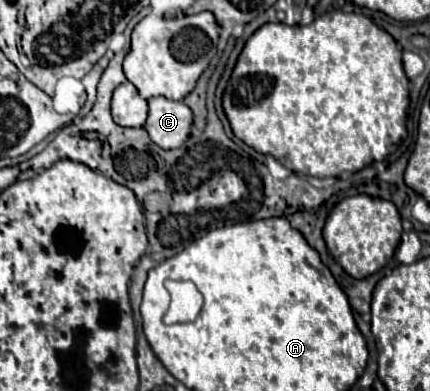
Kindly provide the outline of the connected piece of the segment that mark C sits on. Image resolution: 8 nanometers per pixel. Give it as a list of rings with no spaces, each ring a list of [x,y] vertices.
[[[158,96],[148,100],[148,118],[144,130],[156,146],[172,150],[182,146],[188,138],[192,118],[192,110],[184,102],[174,102]]]

